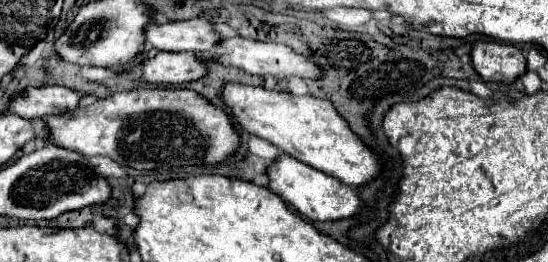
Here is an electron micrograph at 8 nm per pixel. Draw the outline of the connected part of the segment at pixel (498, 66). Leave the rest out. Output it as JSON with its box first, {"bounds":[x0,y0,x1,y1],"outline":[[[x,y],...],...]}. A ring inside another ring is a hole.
{"bounds":[471,40,527,84],"outline":[[[481,40],[473,46],[471,64],[483,82],[513,84],[527,70],[527,60],[517,46]]]}

